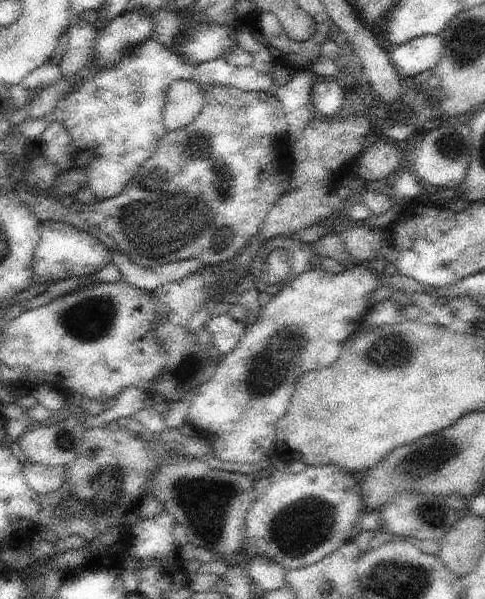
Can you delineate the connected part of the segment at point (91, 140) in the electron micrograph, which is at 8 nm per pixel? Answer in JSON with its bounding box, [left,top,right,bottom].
[17,16,316,201]

